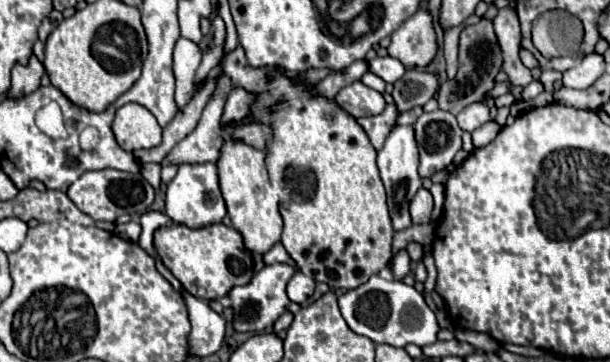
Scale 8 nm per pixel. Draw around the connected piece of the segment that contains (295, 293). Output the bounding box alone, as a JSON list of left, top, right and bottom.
[286,272,316,304]

